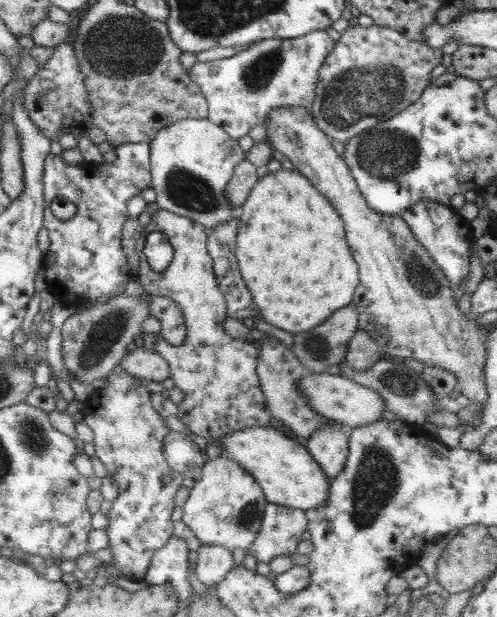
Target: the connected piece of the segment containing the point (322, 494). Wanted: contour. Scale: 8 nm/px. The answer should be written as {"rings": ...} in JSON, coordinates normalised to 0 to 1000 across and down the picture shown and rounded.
{"rings":[[[513,690],[495,697],[461,702],[439,713],[445,715],[445,724],[449,724],[445,739],[457,741],[457,744],[473,744],[505,770],[511,770],[513,776],[527,784],[529,794],[535,799],[535,809],[543,815],[573,818],[590,825],[614,825],[616,828],[656,820],[666,794],[666,776],[658,773],[658,763],[650,763],[650,757],[642,754],[642,747],[634,744],[620,724],[612,724],[606,718],[581,710],[567,699],[545,690]]]}

